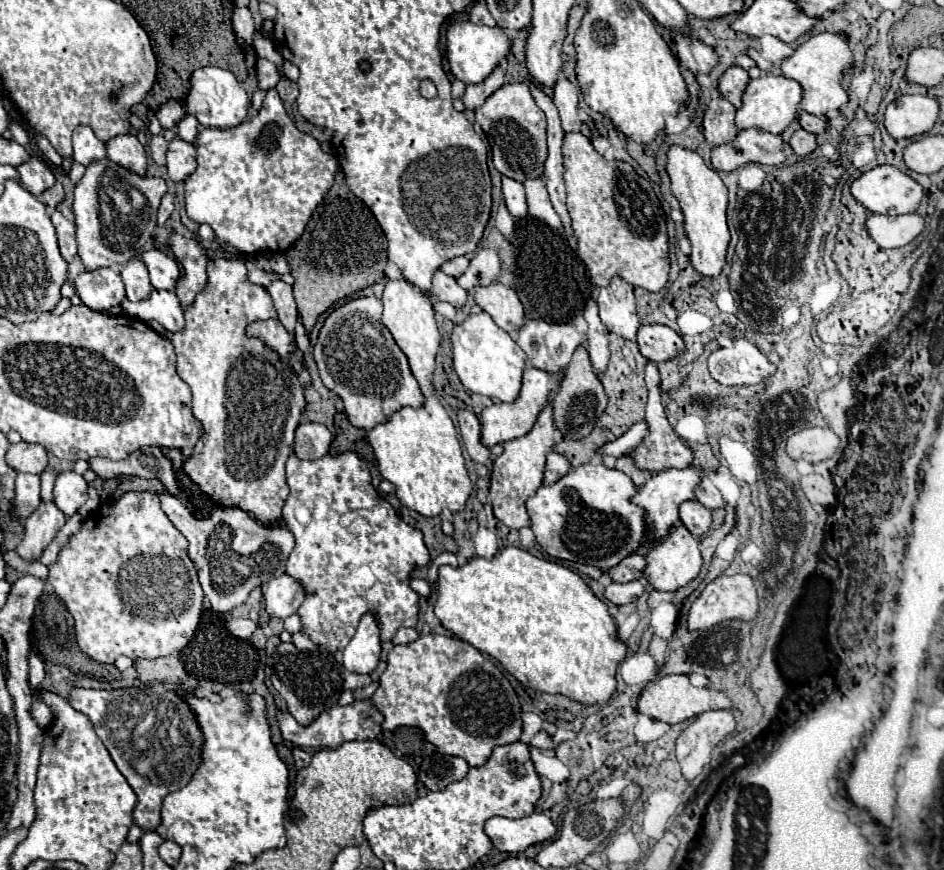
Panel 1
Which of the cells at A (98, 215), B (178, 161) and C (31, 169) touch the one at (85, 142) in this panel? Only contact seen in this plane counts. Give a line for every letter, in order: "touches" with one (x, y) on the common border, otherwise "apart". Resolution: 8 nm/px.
A: touches (96, 161)
B: apart
C: apart

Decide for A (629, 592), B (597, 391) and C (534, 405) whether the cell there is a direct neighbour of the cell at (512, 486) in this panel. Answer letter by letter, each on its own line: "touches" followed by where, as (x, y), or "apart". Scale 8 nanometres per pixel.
A: apart
B: touches (552, 416)
C: touches (530, 429)

